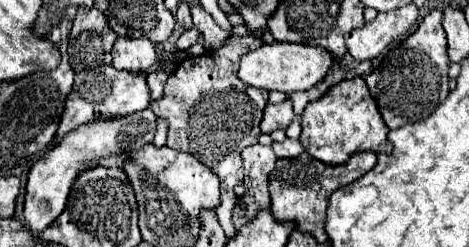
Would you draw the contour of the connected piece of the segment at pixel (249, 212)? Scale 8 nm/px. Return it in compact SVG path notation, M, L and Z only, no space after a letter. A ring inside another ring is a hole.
M260 143L244 149L242 161L246 171L246 177L244 177L246 195L234 207L234 217L238 217L236 225L244 225L246 221L252 221L256 211L270 203L268 177L276 167L276 159L278 157L272 151L272 147L264 147Z

